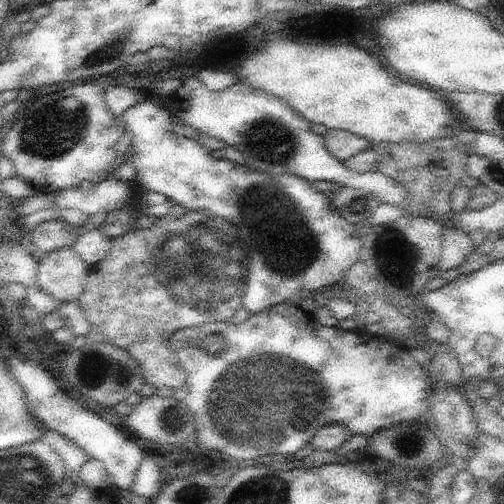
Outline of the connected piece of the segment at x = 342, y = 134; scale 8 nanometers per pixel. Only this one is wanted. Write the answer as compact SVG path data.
M328 129L323 135L326 141L326 148L332 153L332 156L342 162L356 154L366 150L372 143L352 131L348 132L342 129Z

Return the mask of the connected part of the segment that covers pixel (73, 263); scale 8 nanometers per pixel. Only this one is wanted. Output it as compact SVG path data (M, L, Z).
M73 247L48 252L36 274L36 287L48 292L59 304L80 300L91 268Z

